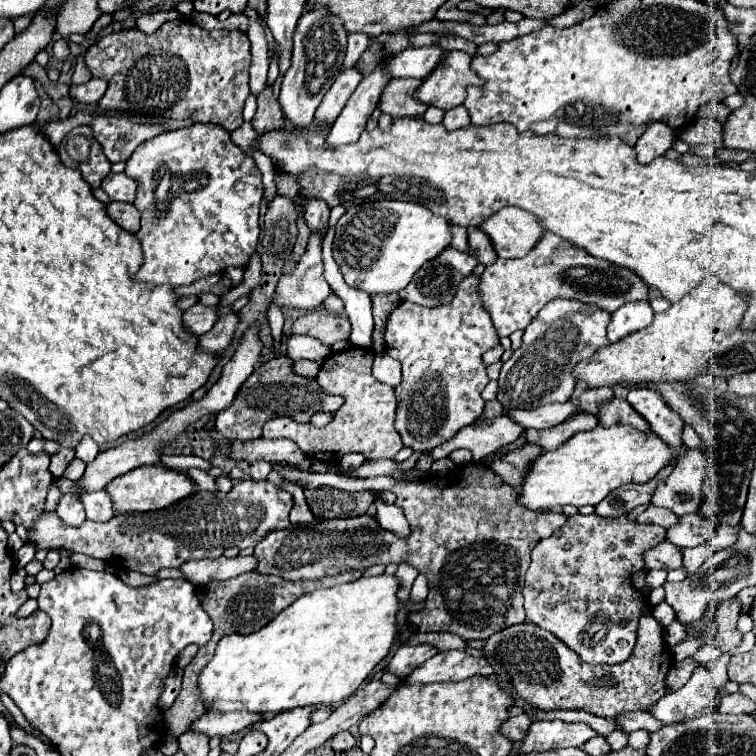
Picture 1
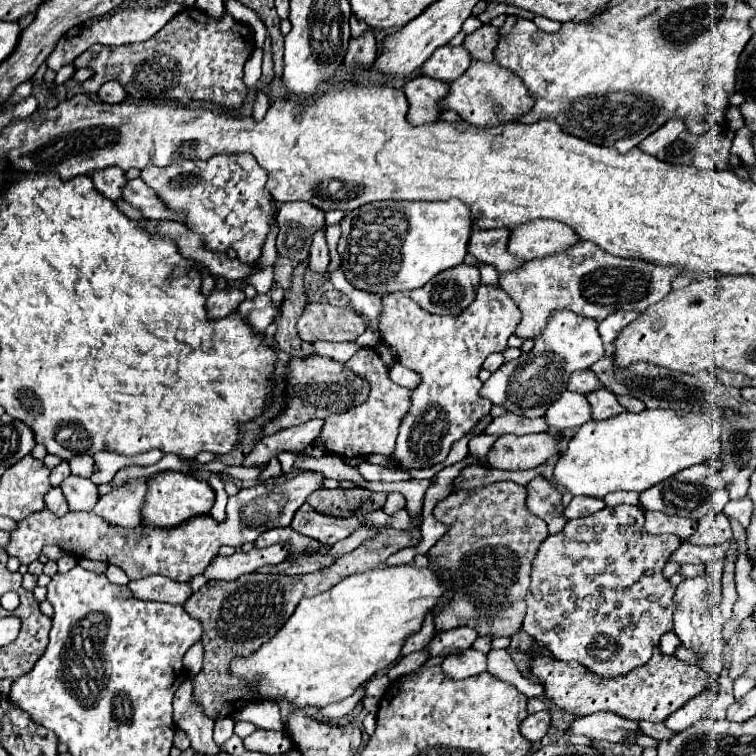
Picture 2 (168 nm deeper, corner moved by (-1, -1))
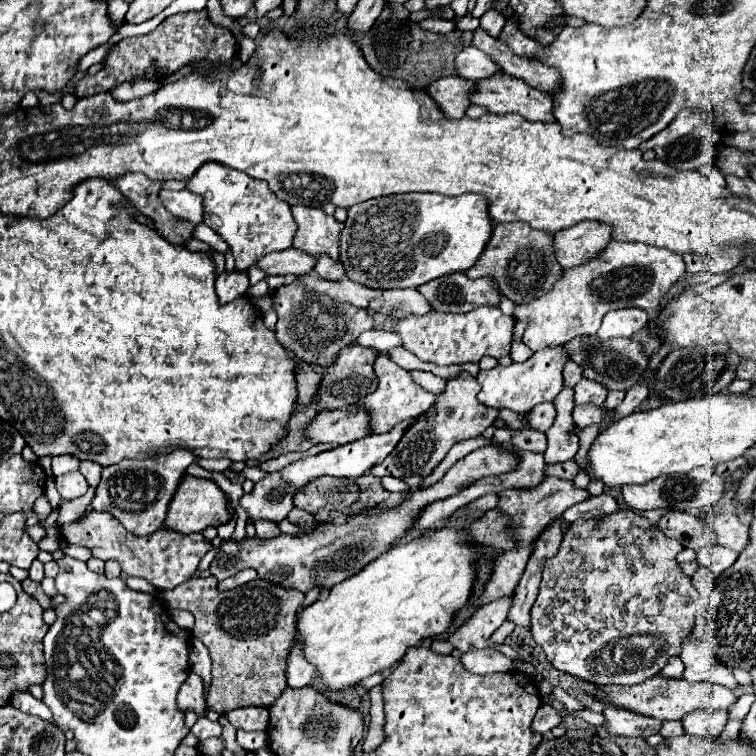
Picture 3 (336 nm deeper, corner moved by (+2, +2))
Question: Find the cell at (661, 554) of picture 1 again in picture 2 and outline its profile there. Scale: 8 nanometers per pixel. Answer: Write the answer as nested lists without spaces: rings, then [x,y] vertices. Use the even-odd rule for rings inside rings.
[[[682,542],[680,548],[672,554],[672,562],[676,564],[710,564],[716,560],[724,558],[724,548],[722,546],[694,546],[690,542]]]

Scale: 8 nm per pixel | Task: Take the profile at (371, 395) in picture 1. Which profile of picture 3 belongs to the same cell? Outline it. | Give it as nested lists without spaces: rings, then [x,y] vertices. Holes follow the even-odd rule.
[[[379,355],[375,361],[375,373],[379,377],[377,391],[375,391],[375,395],[369,395],[365,401],[361,401],[363,405],[367,405],[371,409],[373,433],[387,433],[399,421],[409,419],[409,417],[417,417],[417,415],[421,415],[433,407],[437,395],[433,395],[433,393],[425,391],[421,385],[417,385],[413,381],[411,373],[401,369],[399,365],[395,365],[391,359]]]

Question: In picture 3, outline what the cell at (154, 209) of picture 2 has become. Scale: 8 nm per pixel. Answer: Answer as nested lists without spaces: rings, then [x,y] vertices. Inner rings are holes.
[[[183,189],[183,191],[161,191],[159,193],[159,199],[161,203],[173,211],[175,217],[181,217],[185,221],[191,221],[195,225],[203,223],[203,203],[201,203],[201,197],[199,195],[193,195],[191,191]]]

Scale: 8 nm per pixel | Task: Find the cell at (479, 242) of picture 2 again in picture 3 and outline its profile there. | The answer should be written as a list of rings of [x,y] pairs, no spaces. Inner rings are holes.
[[[499,223],[493,229],[493,235],[481,253],[481,259],[469,269],[469,279],[491,277],[497,281],[499,291],[517,303],[525,299],[537,299],[545,291],[553,289],[553,283],[561,279],[561,265],[553,255],[553,235],[545,231],[531,229],[527,223]]]

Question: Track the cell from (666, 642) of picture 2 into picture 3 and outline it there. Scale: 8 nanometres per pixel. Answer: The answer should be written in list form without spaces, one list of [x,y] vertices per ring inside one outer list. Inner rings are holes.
[[[673,657],[669,659],[669,665],[661,671],[663,677],[669,677],[669,679],[679,679],[683,675],[683,663],[679,657]]]

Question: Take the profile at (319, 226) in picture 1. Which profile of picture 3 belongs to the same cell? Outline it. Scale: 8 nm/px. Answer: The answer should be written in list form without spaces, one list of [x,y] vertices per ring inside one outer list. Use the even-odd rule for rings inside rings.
[[[325,255],[317,259],[315,271],[321,279],[329,279],[329,281],[341,281],[345,277],[345,269],[339,263],[335,263],[331,257],[325,257]]]

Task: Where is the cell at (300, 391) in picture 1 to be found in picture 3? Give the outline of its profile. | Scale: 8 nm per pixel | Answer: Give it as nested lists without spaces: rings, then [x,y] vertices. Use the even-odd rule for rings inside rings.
[[[361,345],[345,347],[339,353],[337,363],[331,365],[327,369],[327,373],[323,375],[323,381],[319,387],[319,403],[325,409],[341,409],[341,407],[353,405],[359,399],[363,399],[365,395],[373,393],[377,389],[377,375],[373,371],[373,359],[377,359],[377,355],[379,355],[379,351],[371,349],[371,347],[361,347]]]

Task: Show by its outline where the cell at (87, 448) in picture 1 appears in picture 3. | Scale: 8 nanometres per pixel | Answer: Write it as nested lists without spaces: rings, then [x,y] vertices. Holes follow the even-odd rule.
[[[59,455],[59,457],[53,457],[53,475],[61,475],[61,473],[69,473],[69,471],[75,471],[79,469],[79,459],[73,457],[73,455]]]

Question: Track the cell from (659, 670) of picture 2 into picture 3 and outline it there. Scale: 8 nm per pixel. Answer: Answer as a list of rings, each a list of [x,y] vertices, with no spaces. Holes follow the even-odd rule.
[[[655,675],[639,685],[631,685],[631,687],[623,687],[623,685],[607,685],[607,687],[599,687],[597,697],[601,701],[605,701],[607,705],[615,705],[615,707],[625,707],[629,711],[641,713],[641,715],[649,715],[649,717],[657,717],[657,719],[673,719],[679,721],[683,719],[687,713],[697,711],[697,709],[705,709],[705,711],[729,711],[735,701],[737,695],[723,687],[723,685],[715,685],[715,683],[689,683],[685,679],[665,679],[661,675]]]

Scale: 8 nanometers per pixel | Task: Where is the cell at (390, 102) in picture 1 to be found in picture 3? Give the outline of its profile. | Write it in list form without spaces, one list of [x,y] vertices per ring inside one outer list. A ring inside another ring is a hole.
[[[441,77],[433,81],[431,87],[427,87],[427,93],[437,101],[447,117],[461,119],[471,105],[469,87],[473,87],[473,81],[467,81],[463,77]]]

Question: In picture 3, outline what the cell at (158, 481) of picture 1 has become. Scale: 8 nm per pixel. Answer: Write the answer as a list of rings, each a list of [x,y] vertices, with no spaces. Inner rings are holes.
[[[185,475],[169,505],[165,527],[179,533],[201,533],[203,529],[219,527],[229,519],[231,519],[231,513],[227,509],[227,495],[217,487],[217,483],[211,479],[197,479],[197,477]]]

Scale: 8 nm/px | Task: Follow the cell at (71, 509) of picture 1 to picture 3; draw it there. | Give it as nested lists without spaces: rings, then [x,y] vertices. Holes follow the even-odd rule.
[[[79,471],[65,473],[65,475],[55,477],[55,487],[57,487],[61,499],[65,499],[65,501],[77,499],[77,497],[81,497],[81,495],[89,489],[85,477],[83,477]]]

